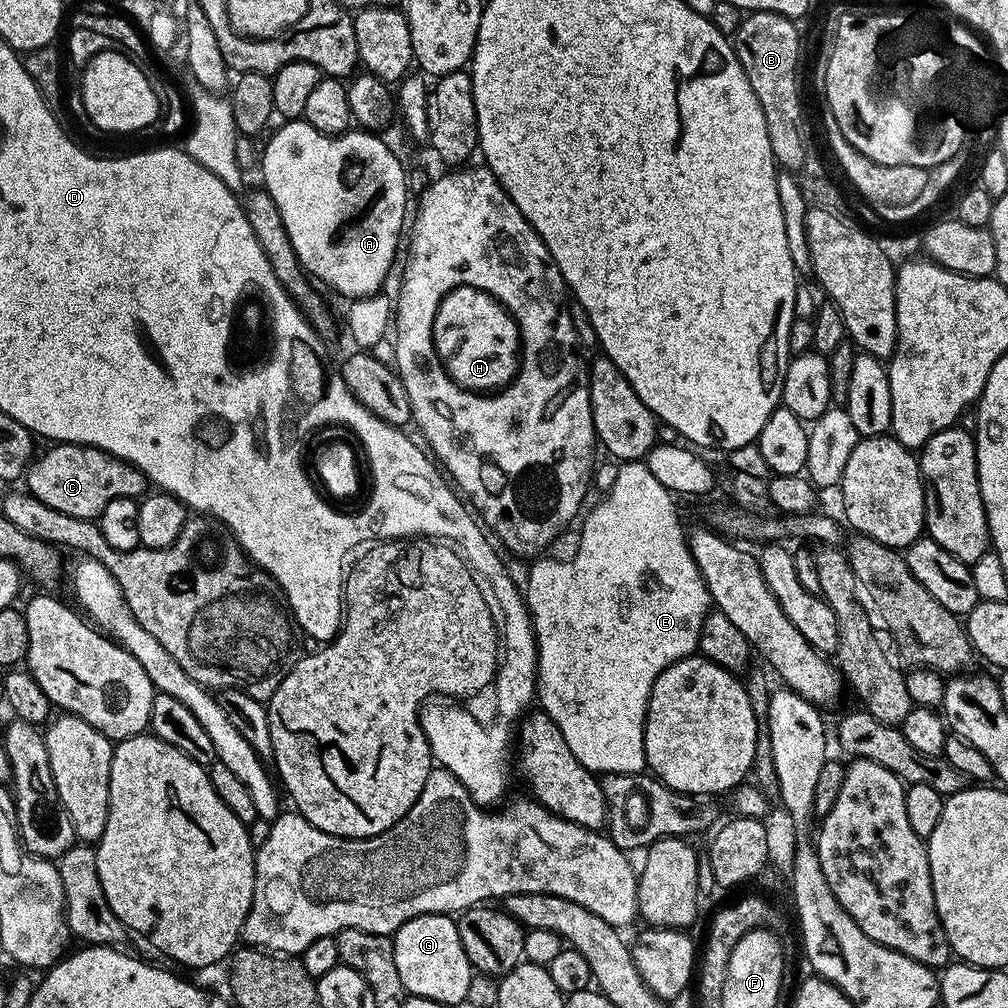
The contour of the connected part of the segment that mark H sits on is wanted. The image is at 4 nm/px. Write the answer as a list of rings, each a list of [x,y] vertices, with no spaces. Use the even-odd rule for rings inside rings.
[[[452,284],[452,288],[440,292],[436,312],[432,312],[432,328],[428,328],[428,348],[436,356],[428,364],[436,364],[456,392],[476,396],[476,400],[500,400],[500,395],[508,396],[520,380],[513,375],[506,383],[504,368],[515,370],[528,360],[528,344],[524,344],[520,316],[492,288],[480,288],[480,284]]]

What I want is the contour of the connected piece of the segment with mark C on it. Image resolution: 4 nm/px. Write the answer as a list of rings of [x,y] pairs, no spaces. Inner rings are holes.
[[[53,443],[45,456],[37,455],[28,465],[27,491],[53,510],[74,518],[95,521],[110,502],[118,498],[140,498],[149,491],[146,477],[134,464],[128,464],[109,452],[83,444]]]

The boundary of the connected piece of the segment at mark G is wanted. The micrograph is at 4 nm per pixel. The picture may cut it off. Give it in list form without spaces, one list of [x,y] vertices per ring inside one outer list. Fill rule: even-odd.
[[[448,914],[415,916],[394,933],[394,962],[402,977],[405,993],[442,1002],[445,1006],[463,1005],[474,969],[458,938],[455,919]]]

